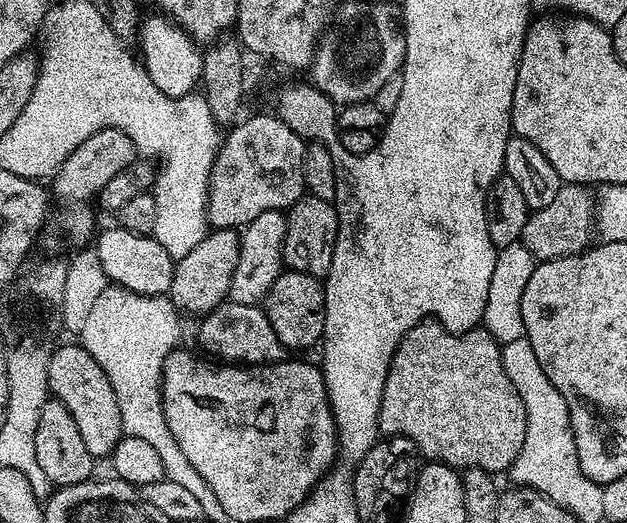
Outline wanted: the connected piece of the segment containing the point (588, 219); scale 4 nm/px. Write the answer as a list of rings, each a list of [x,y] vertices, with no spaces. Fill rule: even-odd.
[[[561,184],[558,195],[554,195],[554,200],[547,207],[529,212],[522,243],[537,262],[573,257],[575,253],[583,253],[589,248],[591,241],[588,240],[594,237],[595,216],[596,207],[591,188]]]

